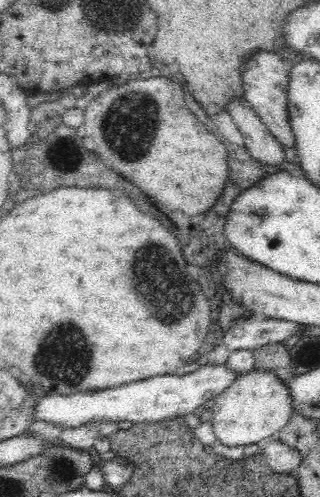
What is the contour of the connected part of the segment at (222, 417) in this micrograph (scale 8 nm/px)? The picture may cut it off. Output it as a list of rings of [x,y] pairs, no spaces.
[[[256,369],[242,374],[223,391],[212,407],[211,424],[217,441],[228,447],[259,445],[263,439],[279,432],[294,413],[288,388],[276,371]]]

